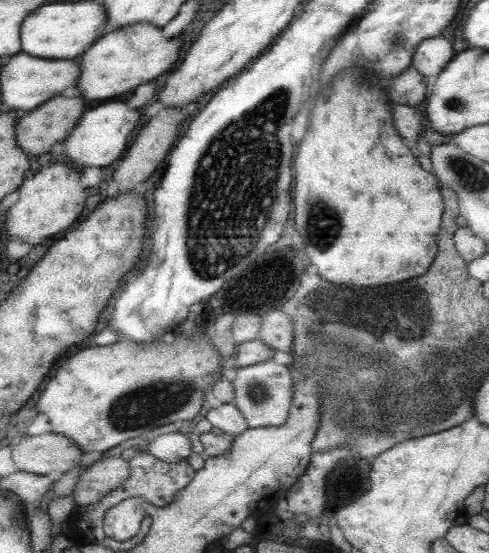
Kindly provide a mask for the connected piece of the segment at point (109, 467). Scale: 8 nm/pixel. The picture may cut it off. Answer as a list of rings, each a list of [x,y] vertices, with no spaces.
[[[114,456],[96,461],[84,470],[73,493],[80,506],[96,504],[109,492],[118,488],[129,476],[129,461]]]

